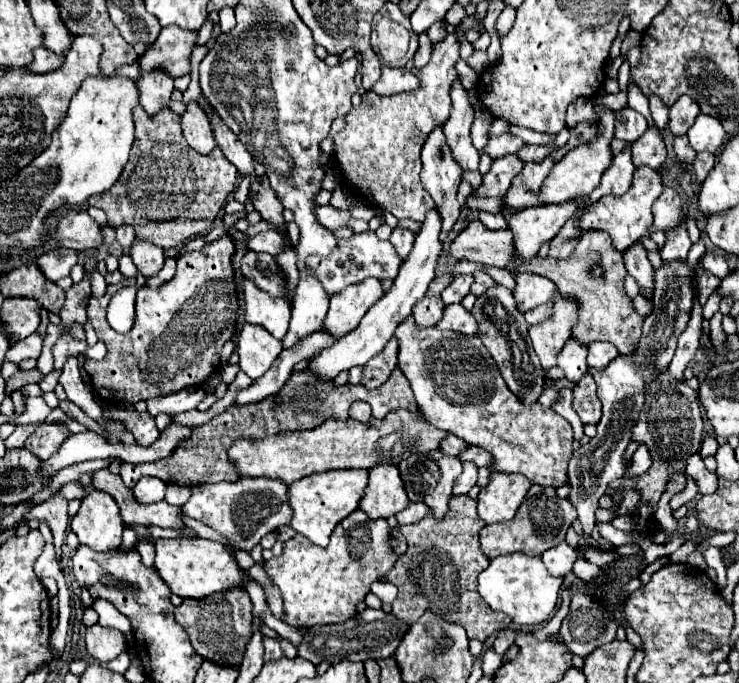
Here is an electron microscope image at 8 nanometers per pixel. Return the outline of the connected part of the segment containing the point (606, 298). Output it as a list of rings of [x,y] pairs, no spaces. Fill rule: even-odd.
[[[588,230],[588,234],[582,234],[582,240],[576,246],[572,258],[568,258],[568,260],[554,260],[554,258],[540,260],[536,256],[530,262],[522,264],[518,270],[520,272],[534,272],[534,274],[550,278],[556,284],[556,292],[558,294],[570,296],[570,298],[574,298],[580,304],[580,320],[578,320],[578,324],[572,330],[572,340],[578,340],[582,344],[588,344],[592,340],[604,340],[604,342],[614,344],[620,354],[630,354],[630,352],[636,350],[636,344],[638,344],[640,334],[642,334],[642,320],[644,318],[634,310],[632,302],[624,294],[624,276],[626,276],[626,270],[624,270],[624,264],[622,264],[622,254],[612,246],[612,238],[608,238],[608,234],[604,234],[600,230]],[[594,262],[602,264],[602,268],[606,270],[604,278],[594,278],[594,276],[588,274],[588,270],[590,270],[590,266]]]

